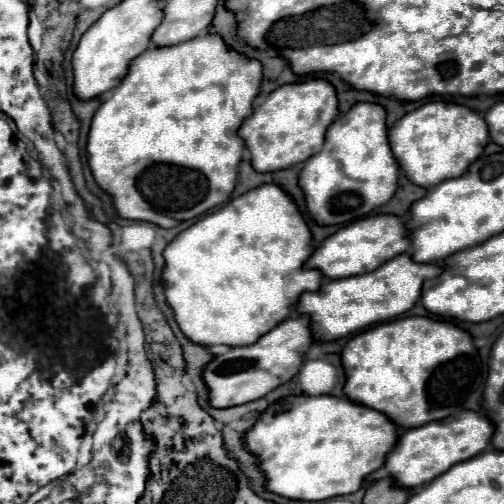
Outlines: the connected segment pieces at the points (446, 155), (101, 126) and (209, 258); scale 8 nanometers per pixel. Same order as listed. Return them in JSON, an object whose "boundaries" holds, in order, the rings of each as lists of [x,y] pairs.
{"boundaries":[[[[428,102],[414,112],[404,114],[388,130],[388,144],[400,172],[422,188],[432,188],[448,178],[462,176],[488,144],[484,120],[470,108],[448,102]]],[[[204,34],[172,48],[148,48],[132,60],[128,74],[108,100],[96,110],[86,154],[96,184],[110,194],[116,214],[124,220],[152,222],[160,228],[174,228],[174,220],[190,220],[226,202],[236,186],[238,164],[244,142],[236,130],[252,114],[252,102],[262,82],[262,64],[230,52],[222,38]]],[[[262,184],[238,196],[180,232],[162,252],[162,282],[166,304],[172,308],[174,320],[182,334],[200,346],[254,344],[260,336],[292,314],[302,292],[316,292],[316,288],[320,288],[320,272],[302,268],[304,260],[312,254],[310,242],[312,236],[302,214],[292,198],[286,196],[276,184]]]]}

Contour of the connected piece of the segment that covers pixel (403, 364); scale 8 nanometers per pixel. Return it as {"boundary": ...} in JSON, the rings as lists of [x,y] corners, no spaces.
{"boundary":[[[424,316],[398,318],[356,334],[342,350],[342,366],[346,374],[344,394],[356,404],[364,404],[366,408],[386,414],[398,428],[416,428],[460,414],[470,392],[482,384],[480,356],[472,336],[450,322]]]}

